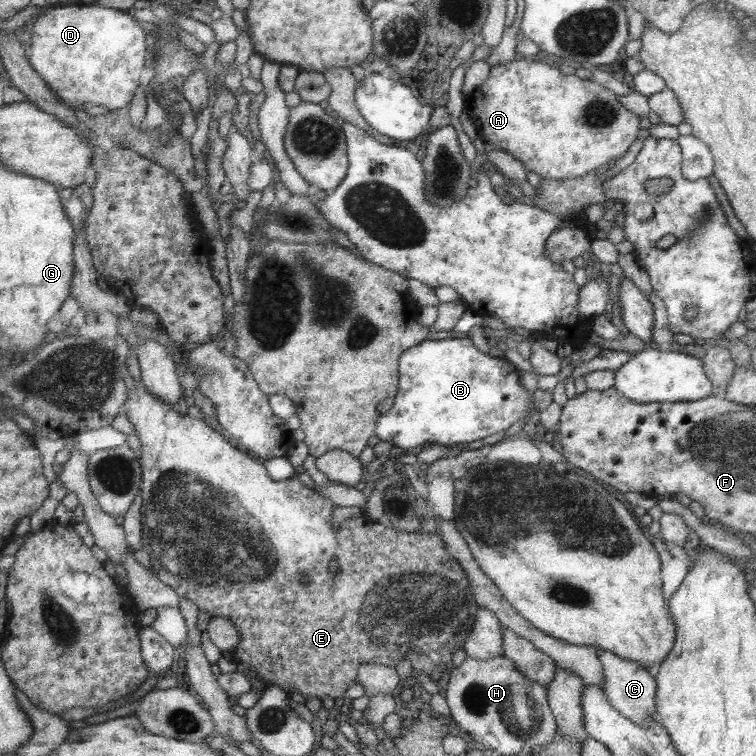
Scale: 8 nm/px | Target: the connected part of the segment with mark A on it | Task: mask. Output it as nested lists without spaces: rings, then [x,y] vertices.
[[[511,59],[505,64],[498,64],[490,67],[487,78],[470,92],[469,95],[462,97],[465,104],[465,111],[468,113],[469,120],[473,123],[477,134],[480,138],[498,148],[503,152],[506,152],[509,156],[512,156],[515,160],[520,160],[523,168],[526,171],[533,172],[533,174],[539,174],[541,178],[551,178],[553,180],[565,180],[595,172],[606,164],[610,164],[613,160],[618,160],[619,156],[625,154],[625,150],[629,148],[629,144],[637,138],[639,132],[639,117],[637,115],[627,111],[620,103],[620,99],[617,95],[605,89],[605,87],[595,83],[593,81],[587,82],[587,79],[579,79],[577,76],[563,75],[559,72],[558,68],[553,66],[545,66],[541,62],[535,62],[535,60],[515,60]]]

